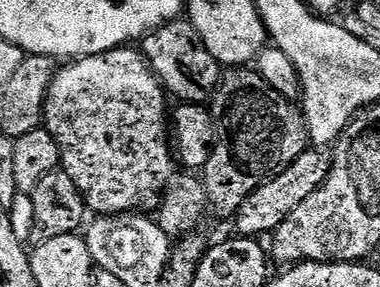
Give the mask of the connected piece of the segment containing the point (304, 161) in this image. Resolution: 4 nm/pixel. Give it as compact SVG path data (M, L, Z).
M307 148L287 170L276 176L276 180L268 180L268 184L256 188L256 192L252 192L244 200L236 215L237 233L242 236L273 235L278 226L284 224L284 220L288 220L288 216L292 216L292 212L296 212L296 208L300 208L300 204L308 200L308 196L312 196L312 192L322 187L324 180L330 175L331 165L329 153L318 148Z

